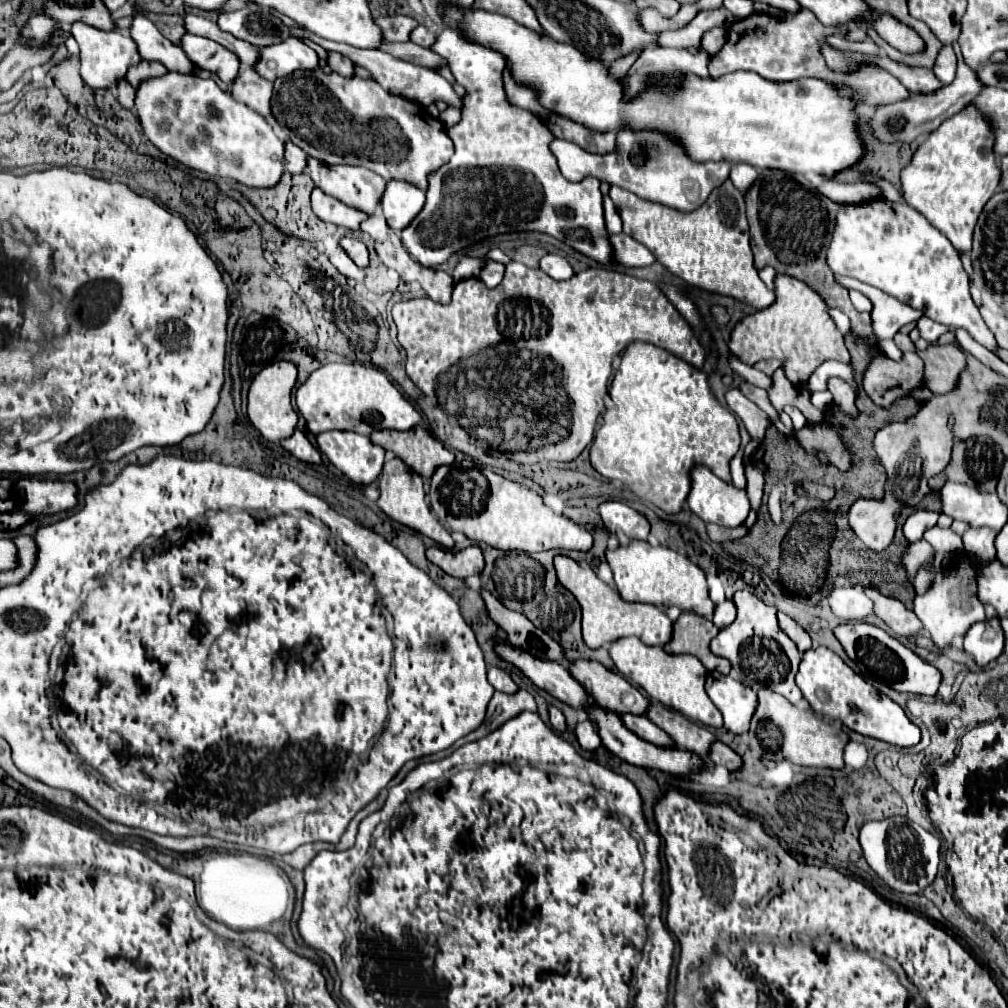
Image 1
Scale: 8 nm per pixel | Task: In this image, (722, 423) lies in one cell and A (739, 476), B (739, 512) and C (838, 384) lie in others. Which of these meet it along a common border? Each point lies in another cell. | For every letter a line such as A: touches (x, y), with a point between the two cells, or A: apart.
A: touches (729, 466)
B: touches (711, 471)
C: apart

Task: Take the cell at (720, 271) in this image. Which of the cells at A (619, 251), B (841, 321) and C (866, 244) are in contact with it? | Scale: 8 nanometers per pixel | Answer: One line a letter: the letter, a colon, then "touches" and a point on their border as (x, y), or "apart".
A: touches (641, 243)
B: apart
C: apart

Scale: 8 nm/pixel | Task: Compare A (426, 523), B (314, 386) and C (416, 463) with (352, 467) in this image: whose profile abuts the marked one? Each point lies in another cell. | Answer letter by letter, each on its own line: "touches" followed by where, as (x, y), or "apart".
A: touches (381, 470)
B: touches (344, 430)
C: touches (376, 444)

